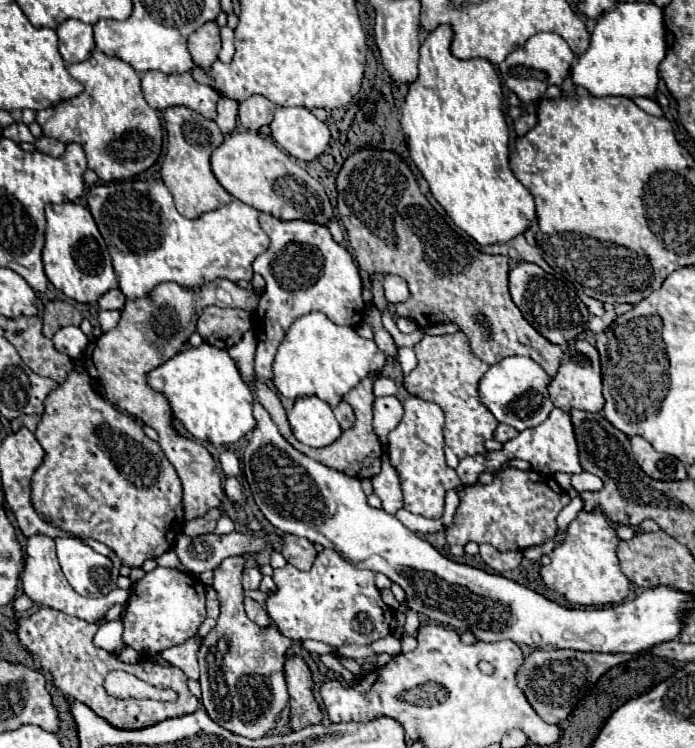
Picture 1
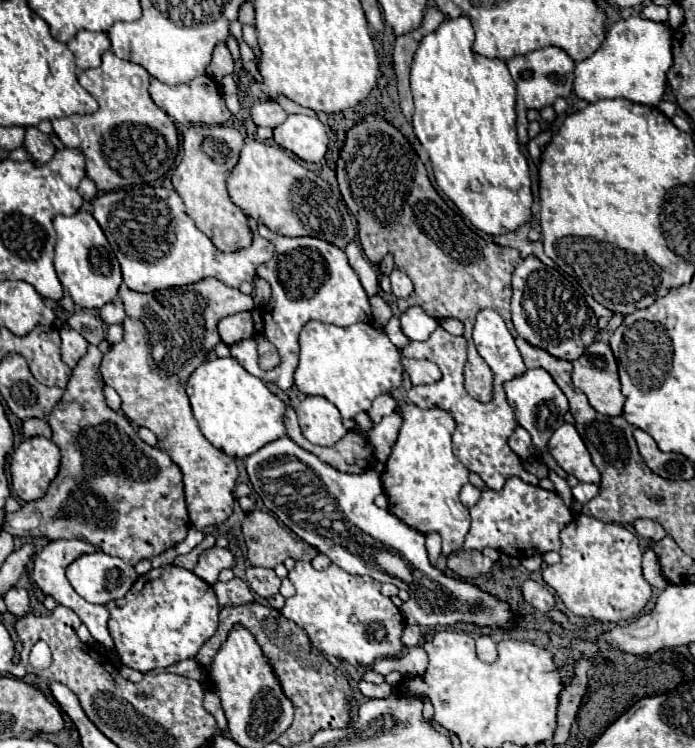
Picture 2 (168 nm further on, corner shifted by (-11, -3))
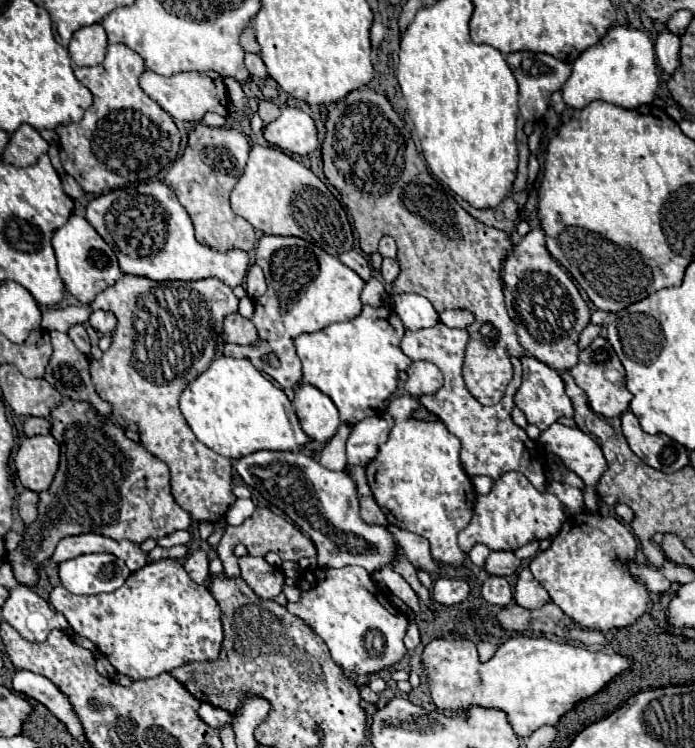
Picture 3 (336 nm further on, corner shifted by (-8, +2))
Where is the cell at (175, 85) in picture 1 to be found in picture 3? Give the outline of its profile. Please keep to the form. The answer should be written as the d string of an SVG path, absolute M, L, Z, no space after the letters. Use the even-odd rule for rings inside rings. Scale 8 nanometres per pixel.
M149 69L143 71L141 75L141 89L157 101L175 121L201 121L201 117L207 111L213 111L217 115L227 117L227 89L223 83L223 77L211 75L211 73L199 73L199 71L187 71L187 73L177 73L171 77L157 75Z

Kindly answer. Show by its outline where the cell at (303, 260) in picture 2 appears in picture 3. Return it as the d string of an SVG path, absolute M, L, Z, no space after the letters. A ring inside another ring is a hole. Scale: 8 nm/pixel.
M263 235L255 249L255 263L263 269L267 279L267 293L253 301L253 325L259 333L259 343L241 347L225 345L225 357L249 359L259 371L271 375L281 387L295 387L301 381L301 361L295 353L293 341L301 333L315 333L331 323L355 319L361 313L361 289L365 281L345 267L337 257L327 255L313 243L299 237ZM275 355L281 367L271 367L265 357Z

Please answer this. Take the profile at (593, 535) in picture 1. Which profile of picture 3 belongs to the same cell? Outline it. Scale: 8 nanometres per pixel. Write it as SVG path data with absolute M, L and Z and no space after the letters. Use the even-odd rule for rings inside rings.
M579 513L563 523L551 547L539 551L529 569L551 601L581 629L607 633L633 625L649 605L647 589L629 575L625 563L615 561L631 557L635 557L635 537L619 519Z

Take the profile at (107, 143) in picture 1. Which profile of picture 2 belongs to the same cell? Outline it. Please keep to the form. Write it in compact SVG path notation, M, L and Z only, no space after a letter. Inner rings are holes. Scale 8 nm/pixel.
M108 50L102 56L102 64L80 72L78 80L98 100L98 112L56 118L52 120L52 128L66 148L80 146L84 150L86 176L96 182L98 190L110 192L162 178L176 160L178 132L170 116L148 94L150 74L134 62L116 58Z

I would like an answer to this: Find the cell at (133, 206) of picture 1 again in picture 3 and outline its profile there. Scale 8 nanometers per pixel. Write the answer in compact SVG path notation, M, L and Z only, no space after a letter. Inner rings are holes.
M161 181L137 183L95 197L87 205L87 221L115 251L123 273L149 277L153 281L199 281L217 277L233 289L243 283L249 269L249 255L245 251L219 253L199 245L187 211L177 195Z

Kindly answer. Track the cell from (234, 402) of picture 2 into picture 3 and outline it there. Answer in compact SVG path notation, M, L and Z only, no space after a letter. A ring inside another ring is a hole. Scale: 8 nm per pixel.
M215 357L211 367L201 373L193 383L187 385L187 389L181 395L181 413L195 433L195 437L213 449L215 453L227 457L227 459L239 459L245 455L251 455L255 451L299 451L305 445L311 443L311 439L303 433L297 415L291 407L291 401L287 395L273 385L267 377L263 377L261 371L257 371L251 361L247 359L233 359L233 357Z

